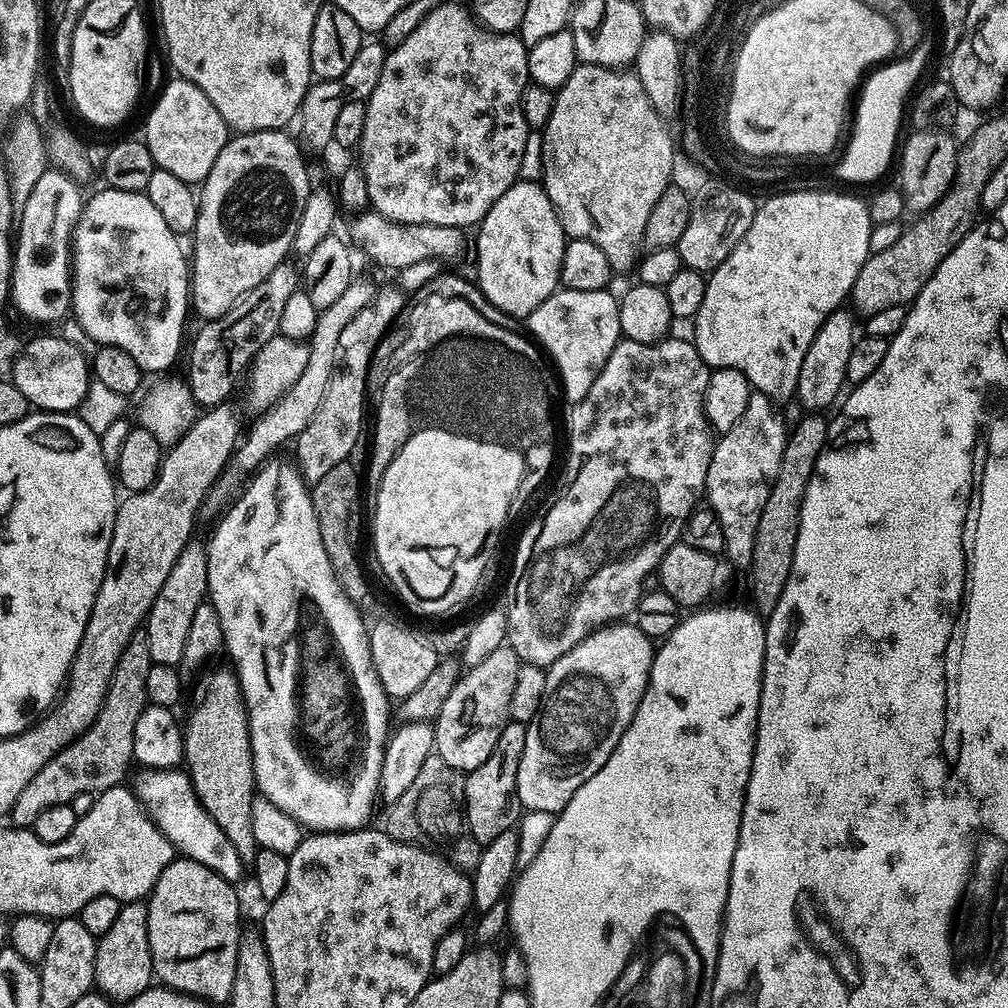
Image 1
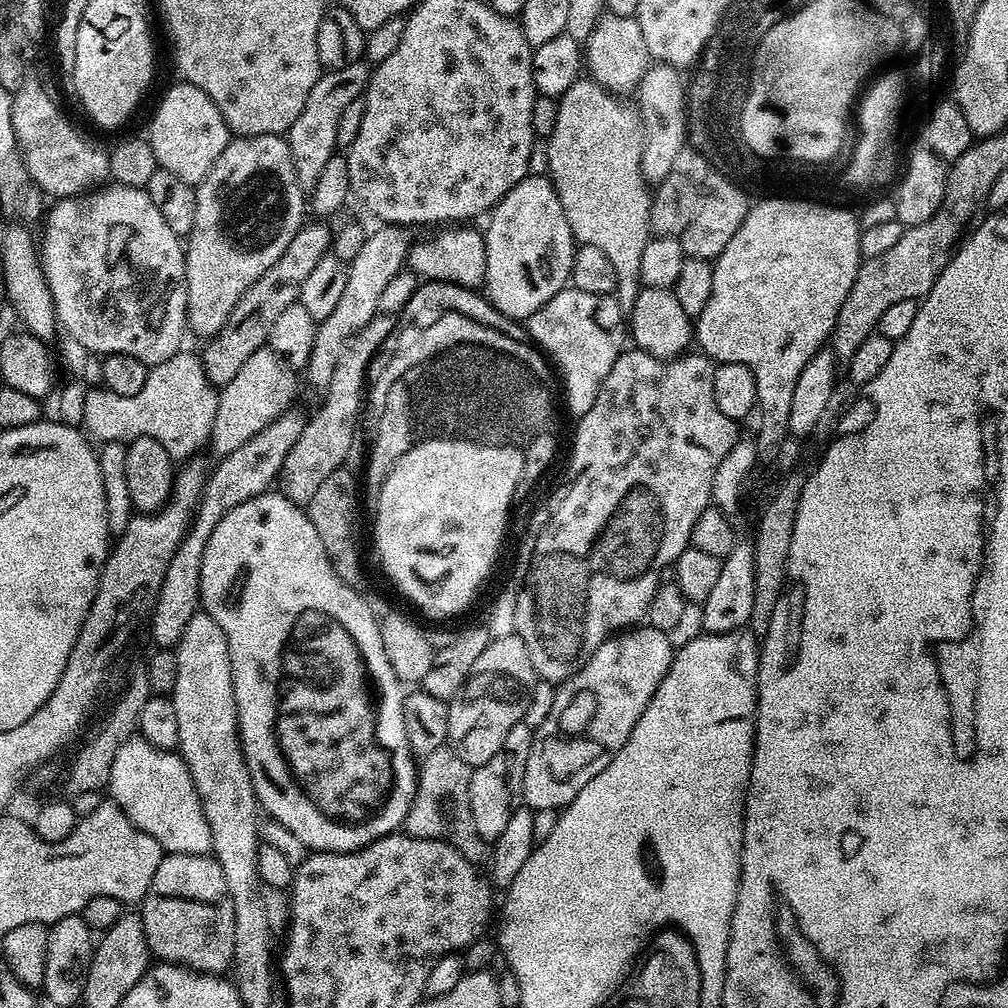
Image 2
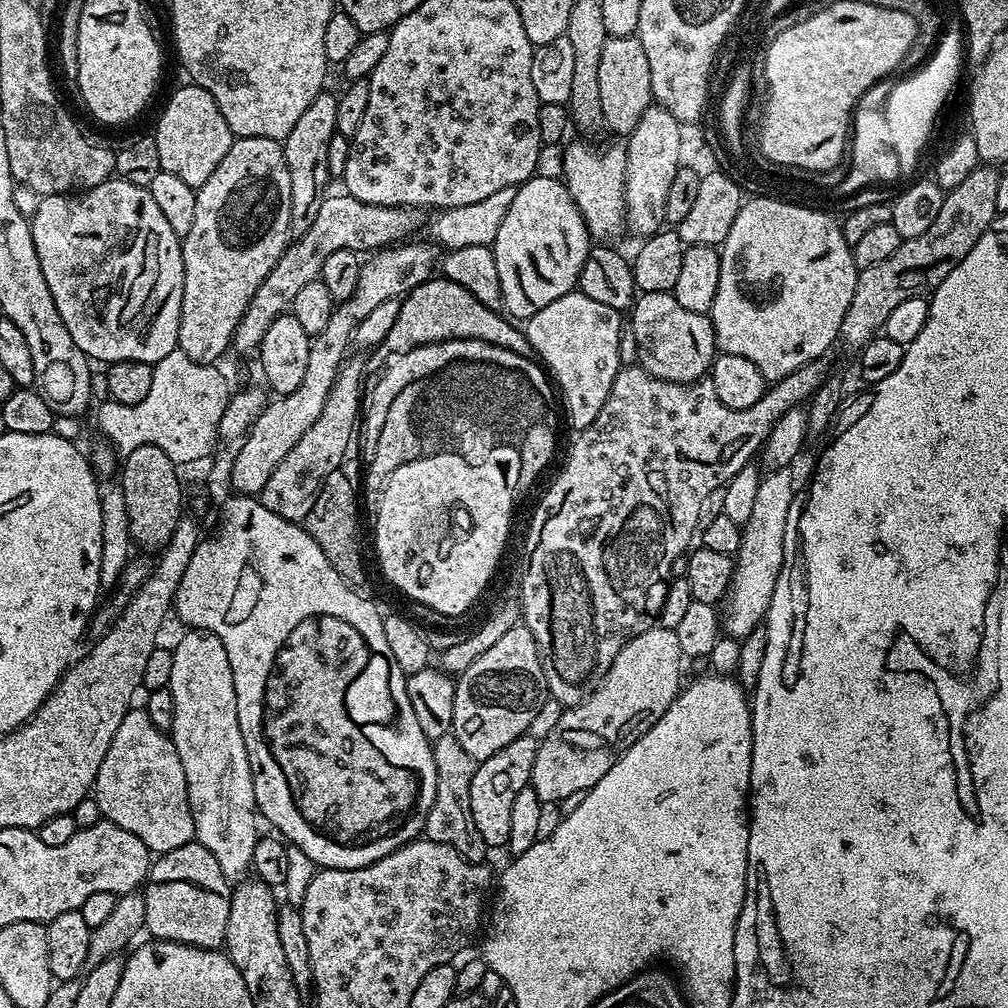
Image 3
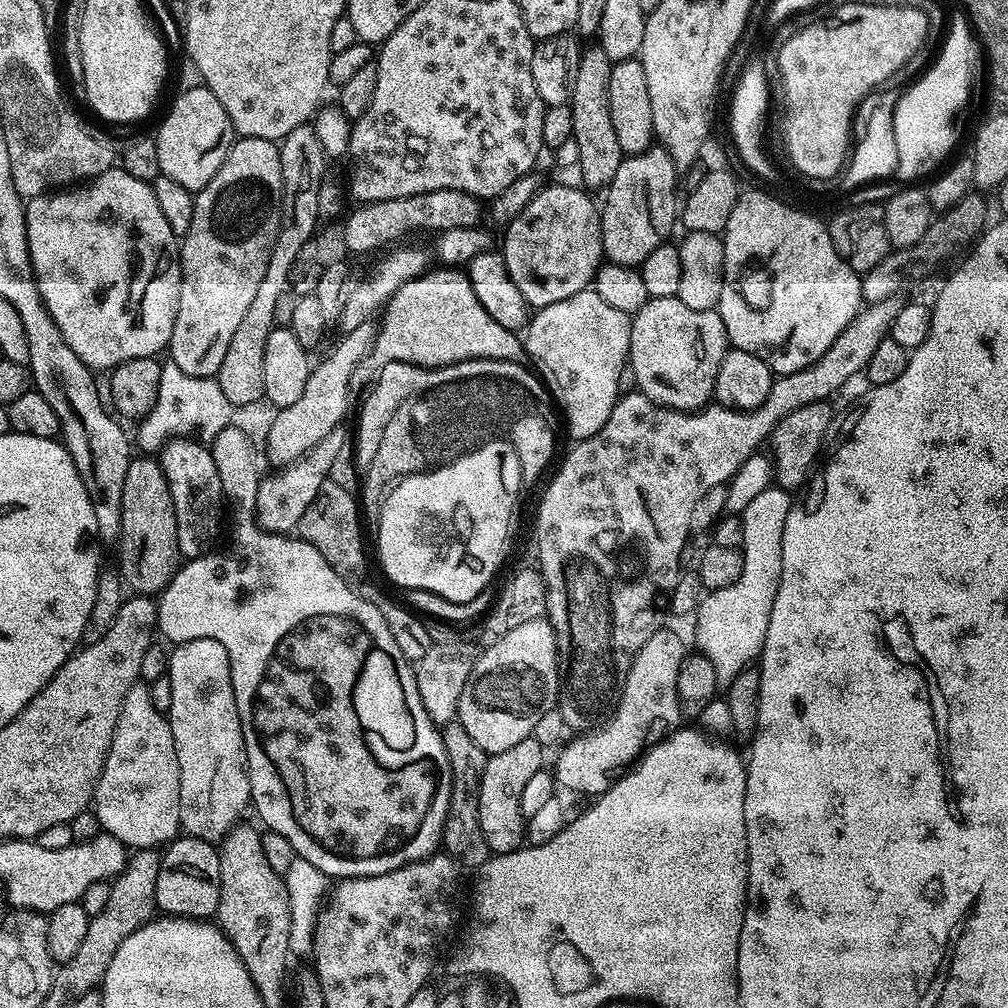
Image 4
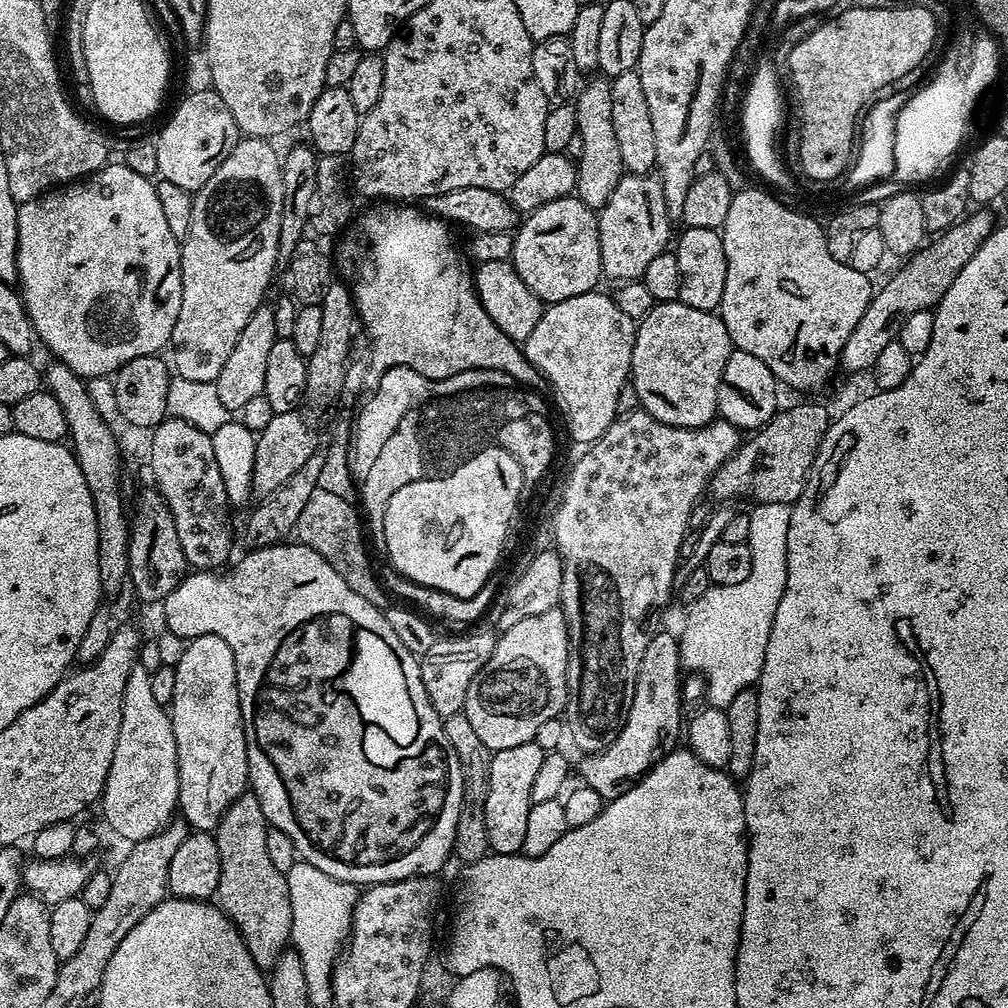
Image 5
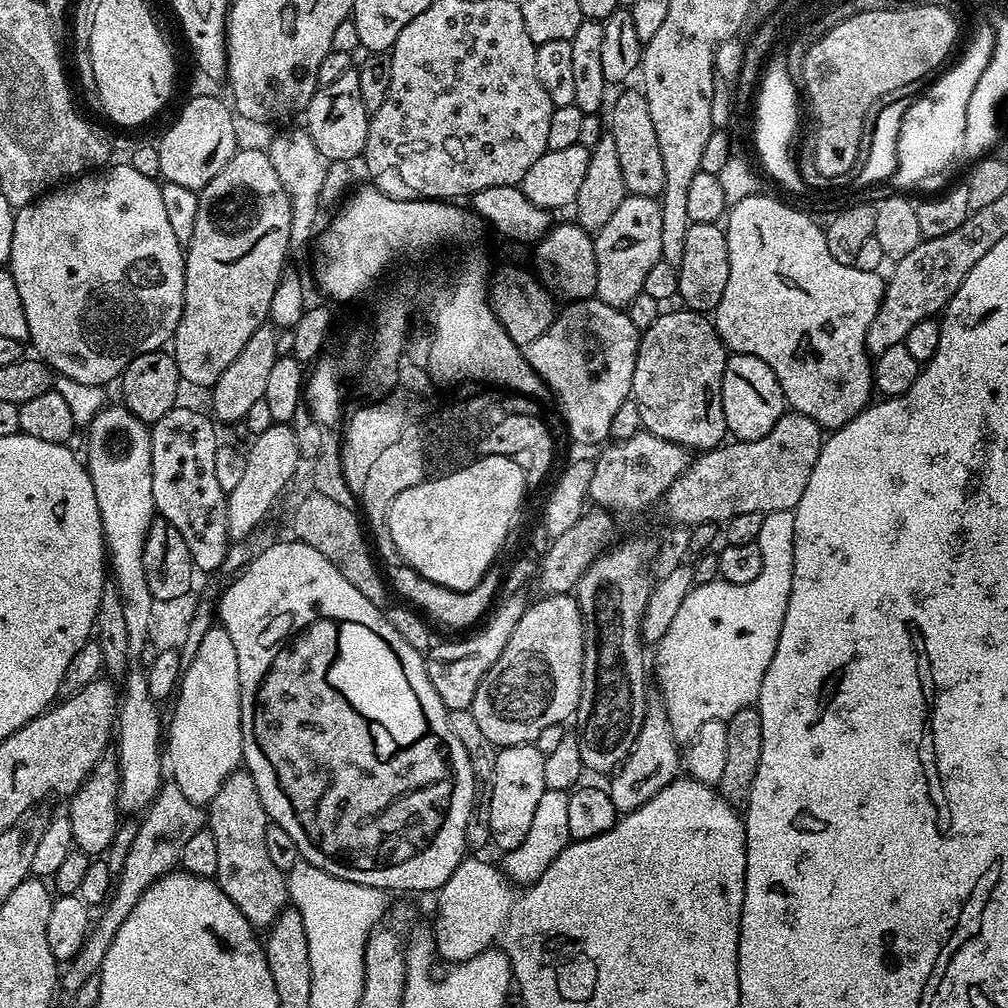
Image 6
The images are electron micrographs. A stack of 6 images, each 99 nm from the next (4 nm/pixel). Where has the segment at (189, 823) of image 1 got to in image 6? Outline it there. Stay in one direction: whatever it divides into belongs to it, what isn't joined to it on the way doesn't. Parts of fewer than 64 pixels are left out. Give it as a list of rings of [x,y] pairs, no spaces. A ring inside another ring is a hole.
[[[131,665],[124,682],[126,696],[121,699],[120,711],[116,719],[116,743],[118,742],[117,761],[120,766],[121,805],[128,808],[145,807],[159,792],[160,756],[162,760],[162,724],[156,712],[156,702],[149,696],[149,684],[145,671],[139,665]]]

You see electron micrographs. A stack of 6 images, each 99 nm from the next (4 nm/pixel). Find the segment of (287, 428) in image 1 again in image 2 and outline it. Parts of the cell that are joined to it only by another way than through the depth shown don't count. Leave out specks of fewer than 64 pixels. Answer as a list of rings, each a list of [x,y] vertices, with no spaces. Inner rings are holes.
[[[381,223],[371,233],[365,235],[360,243],[358,254],[354,254],[352,260],[347,261],[345,285],[342,296],[335,304],[335,309],[325,321],[317,323],[316,337],[314,338],[314,350],[308,359],[306,375],[308,384],[317,390],[323,390],[330,386],[330,378],[334,374],[334,365],[338,363],[338,350],[346,346],[346,342],[366,322],[370,322],[380,312],[378,298],[382,295],[382,289],[394,278],[394,274],[402,271],[402,265],[407,261],[408,252],[412,249],[414,236],[411,236],[407,227],[398,224]]]

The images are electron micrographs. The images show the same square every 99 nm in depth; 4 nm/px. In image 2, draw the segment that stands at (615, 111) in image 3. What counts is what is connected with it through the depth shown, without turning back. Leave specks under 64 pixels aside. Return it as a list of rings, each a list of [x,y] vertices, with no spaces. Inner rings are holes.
[[[605,11],[597,21],[590,38],[583,45],[582,56],[586,61],[587,75],[613,94],[635,93],[650,66],[646,41],[642,39],[642,26],[638,26],[636,17],[619,16],[610,11]]]

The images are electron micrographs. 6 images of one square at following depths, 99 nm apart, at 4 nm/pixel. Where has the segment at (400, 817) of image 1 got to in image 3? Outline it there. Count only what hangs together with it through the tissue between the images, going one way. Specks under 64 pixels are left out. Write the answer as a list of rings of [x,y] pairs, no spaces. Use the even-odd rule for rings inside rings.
[[[454,735],[443,736],[432,741],[434,766],[438,770],[438,786],[434,794],[434,806],[430,806],[428,816],[424,820],[423,835],[434,842],[442,842],[471,864],[485,863],[490,849],[482,842],[482,834],[478,834],[478,826],[474,826],[474,814],[470,814],[470,782],[474,782],[478,763],[466,750],[462,750],[462,742]]]

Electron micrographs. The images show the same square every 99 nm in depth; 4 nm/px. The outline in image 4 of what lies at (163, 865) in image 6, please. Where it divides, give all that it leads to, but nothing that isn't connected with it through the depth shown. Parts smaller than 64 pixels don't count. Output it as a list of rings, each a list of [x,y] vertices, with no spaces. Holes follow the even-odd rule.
[[[141,848],[133,851],[128,857],[127,864],[124,865],[124,871],[111,881],[112,889],[110,890],[110,902],[106,902],[102,914],[91,917],[88,921],[86,930],[86,939],[82,942],[78,956],[82,957],[82,963],[92,964],[91,970],[99,971],[104,964],[111,962],[114,954],[118,954],[118,948],[134,930],[138,930],[143,924],[153,919],[156,907],[156,887],[158,886],[158,870],[160,869],[161,853],[156,848]]]

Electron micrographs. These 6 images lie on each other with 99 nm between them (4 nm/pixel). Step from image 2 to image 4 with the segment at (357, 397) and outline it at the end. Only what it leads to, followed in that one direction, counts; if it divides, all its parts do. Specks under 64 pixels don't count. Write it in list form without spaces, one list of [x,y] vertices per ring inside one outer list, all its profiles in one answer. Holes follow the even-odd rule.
[[[339,426],[330,430],[330,434],[326,434],[326,438],[318,442],[318,446],[310,446],[306,454],[302,454],[294,462],[277,467],[272,470],[272,473],[269,471],[261,479],[256,495],[256,520],[261,528],[268,532],[281,534],[295,533],[298,518],[306,514],[306,506],[314,502],[320,487],[329,480],[334,458],[341,450],[343,442],[350,437],[349,429],[345,428]]]

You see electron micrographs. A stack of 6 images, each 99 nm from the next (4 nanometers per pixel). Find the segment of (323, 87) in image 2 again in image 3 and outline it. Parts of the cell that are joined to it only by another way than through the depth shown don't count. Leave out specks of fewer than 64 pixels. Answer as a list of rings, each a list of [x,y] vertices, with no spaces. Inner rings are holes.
[[[325,90],[306,106],[302,118],[298,118],[294,130],[282,141],[286,166],[290,170],[290,233],[293,237],[306,234],[310,230],[318,214],[318,206],[322,206],[326,195],[330,173],[328,155],[330,154],[330,138],[337,135],[336,119],[338,118],[338,99]]]

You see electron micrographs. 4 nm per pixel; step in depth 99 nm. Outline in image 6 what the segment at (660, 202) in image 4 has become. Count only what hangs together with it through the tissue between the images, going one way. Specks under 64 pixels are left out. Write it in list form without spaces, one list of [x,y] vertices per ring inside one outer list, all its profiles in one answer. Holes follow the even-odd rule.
[[[625,196],[622,206],[614,210],[610,222],[595,233],[596,261],[598,262],[598,286],[595,299],[606,302],[610,306],[624,310],[637,294],[644,291],[646,274],[658,262],[662,254],[662,210],[659,199],[651,196]]]

